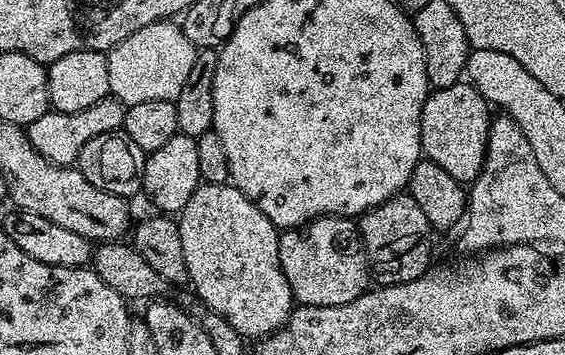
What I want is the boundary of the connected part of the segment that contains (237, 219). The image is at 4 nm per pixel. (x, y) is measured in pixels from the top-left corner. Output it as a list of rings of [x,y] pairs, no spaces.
[[[201,182],[190,194],[190,202],[178,213],[178,223],[180,226],[180,237],[182,238],[182,258],[186,262],[186,270],[190,281],[190,288],[193,293],[210,310],[214,310],[238,334],[245,338],[263,338],[276,331],[288,320],[288,315],[292,313],[294,301],[290,282],[286,282],[286,274],[280,265],[280,232],[238,190],[231,182],[226,184],[205,184]]]

